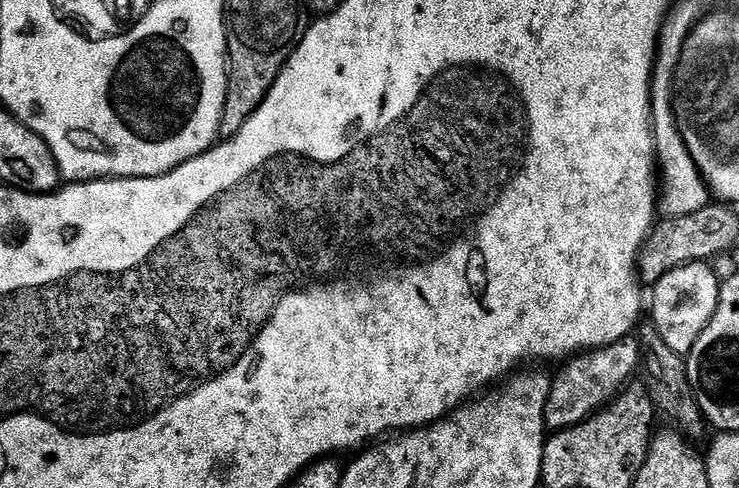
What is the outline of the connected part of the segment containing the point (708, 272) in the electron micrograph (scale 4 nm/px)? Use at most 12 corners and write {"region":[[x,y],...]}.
{"region":[[678,265],[651,289],[651,327],[687,357],[714,318],[721,277]]}

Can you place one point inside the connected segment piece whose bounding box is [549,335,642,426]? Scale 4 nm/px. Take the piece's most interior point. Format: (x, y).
(591, 380)

